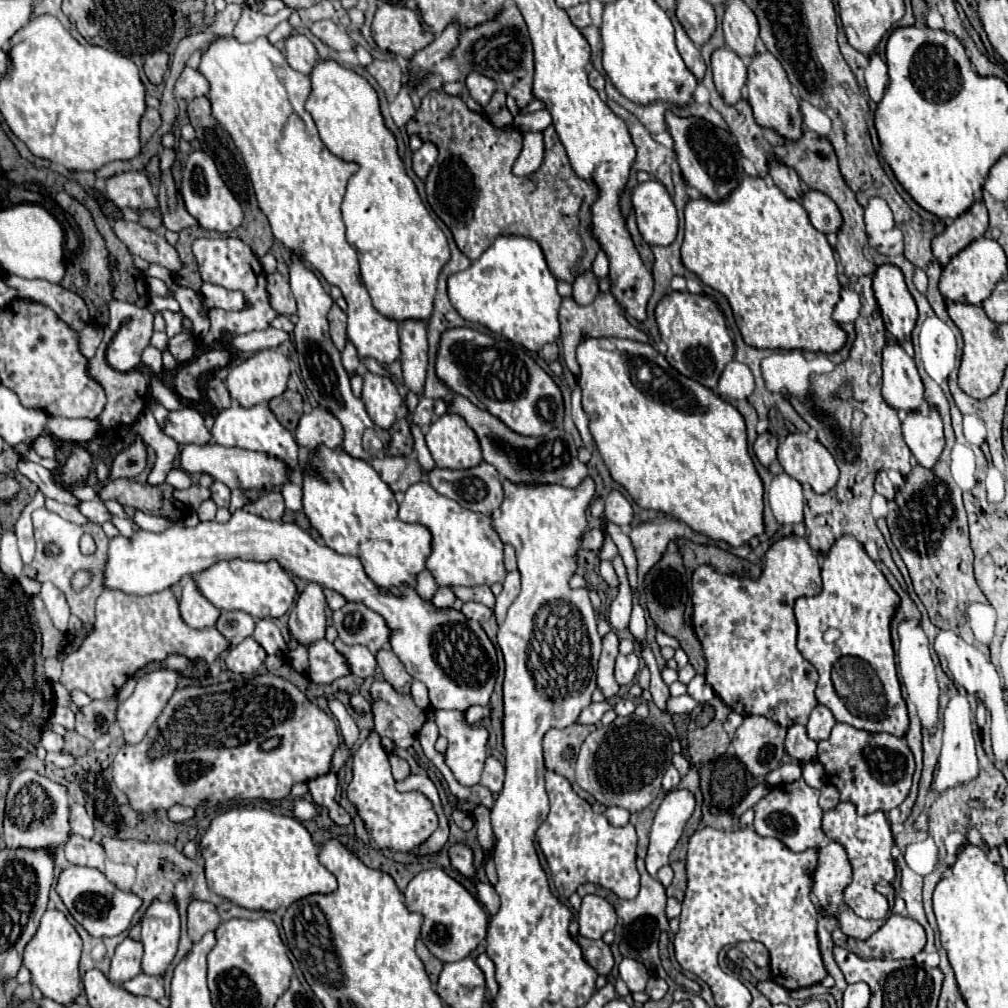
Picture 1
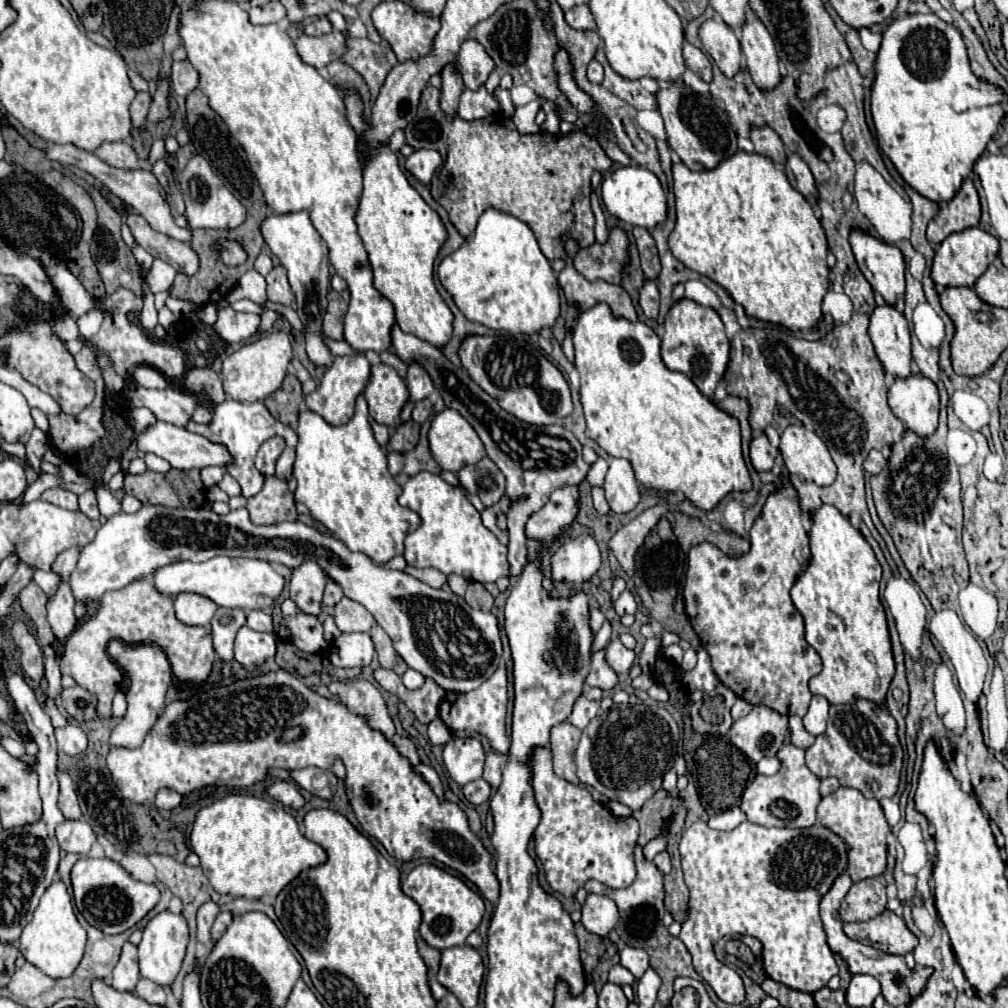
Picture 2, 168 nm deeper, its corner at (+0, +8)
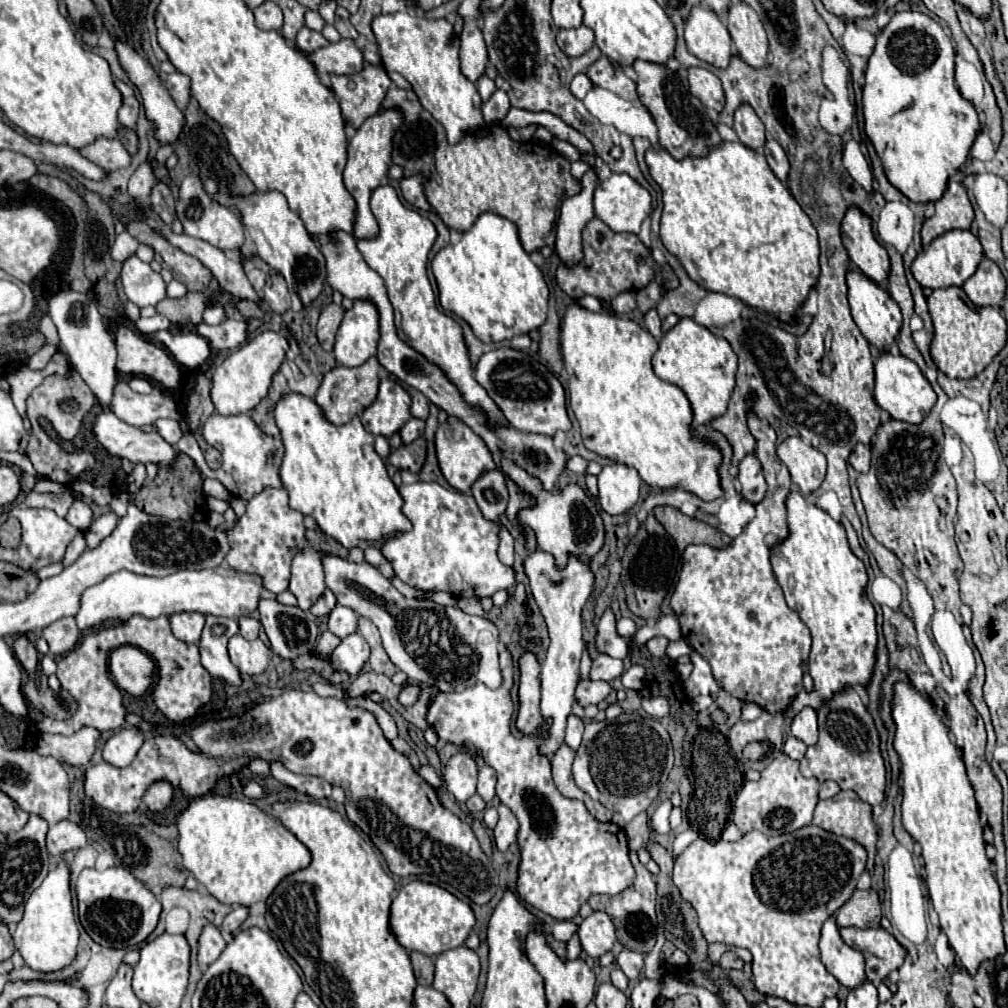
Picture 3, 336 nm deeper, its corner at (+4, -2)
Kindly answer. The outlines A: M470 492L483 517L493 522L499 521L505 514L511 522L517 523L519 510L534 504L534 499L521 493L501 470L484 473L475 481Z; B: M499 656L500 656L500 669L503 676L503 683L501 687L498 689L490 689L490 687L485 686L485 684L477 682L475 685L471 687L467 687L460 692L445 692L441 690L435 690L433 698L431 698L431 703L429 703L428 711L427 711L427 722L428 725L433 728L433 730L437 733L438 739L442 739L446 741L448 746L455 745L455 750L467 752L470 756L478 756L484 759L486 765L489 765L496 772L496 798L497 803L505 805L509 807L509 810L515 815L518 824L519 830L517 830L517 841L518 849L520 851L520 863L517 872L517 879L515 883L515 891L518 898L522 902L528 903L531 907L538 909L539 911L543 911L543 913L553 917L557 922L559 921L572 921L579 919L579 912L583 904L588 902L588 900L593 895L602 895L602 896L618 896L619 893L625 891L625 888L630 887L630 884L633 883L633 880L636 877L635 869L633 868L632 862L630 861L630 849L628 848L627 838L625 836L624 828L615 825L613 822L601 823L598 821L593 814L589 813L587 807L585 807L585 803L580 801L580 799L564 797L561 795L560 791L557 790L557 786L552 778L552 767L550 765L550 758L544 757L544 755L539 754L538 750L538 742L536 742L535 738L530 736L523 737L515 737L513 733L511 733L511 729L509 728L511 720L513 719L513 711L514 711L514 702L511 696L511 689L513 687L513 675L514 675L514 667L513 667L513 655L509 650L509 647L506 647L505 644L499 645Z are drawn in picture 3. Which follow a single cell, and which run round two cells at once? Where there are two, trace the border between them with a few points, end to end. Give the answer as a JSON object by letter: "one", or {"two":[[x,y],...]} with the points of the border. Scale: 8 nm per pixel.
{"A":{"two":[[506,476],[505,481],[509,498],[505,513]]},"B":"one"}

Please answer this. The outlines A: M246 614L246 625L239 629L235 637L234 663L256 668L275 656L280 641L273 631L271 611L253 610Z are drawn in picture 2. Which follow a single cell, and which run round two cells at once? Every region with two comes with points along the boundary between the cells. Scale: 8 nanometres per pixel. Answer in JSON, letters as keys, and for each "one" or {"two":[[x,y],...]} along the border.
{"A":{"two":[[246,625],[254,630],[274,633]]}}

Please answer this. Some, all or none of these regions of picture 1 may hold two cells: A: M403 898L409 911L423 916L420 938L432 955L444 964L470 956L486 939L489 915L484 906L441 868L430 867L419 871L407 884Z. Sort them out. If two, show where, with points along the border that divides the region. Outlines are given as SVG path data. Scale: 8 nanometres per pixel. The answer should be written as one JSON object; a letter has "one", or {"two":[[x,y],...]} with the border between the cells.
{"A":"one"}

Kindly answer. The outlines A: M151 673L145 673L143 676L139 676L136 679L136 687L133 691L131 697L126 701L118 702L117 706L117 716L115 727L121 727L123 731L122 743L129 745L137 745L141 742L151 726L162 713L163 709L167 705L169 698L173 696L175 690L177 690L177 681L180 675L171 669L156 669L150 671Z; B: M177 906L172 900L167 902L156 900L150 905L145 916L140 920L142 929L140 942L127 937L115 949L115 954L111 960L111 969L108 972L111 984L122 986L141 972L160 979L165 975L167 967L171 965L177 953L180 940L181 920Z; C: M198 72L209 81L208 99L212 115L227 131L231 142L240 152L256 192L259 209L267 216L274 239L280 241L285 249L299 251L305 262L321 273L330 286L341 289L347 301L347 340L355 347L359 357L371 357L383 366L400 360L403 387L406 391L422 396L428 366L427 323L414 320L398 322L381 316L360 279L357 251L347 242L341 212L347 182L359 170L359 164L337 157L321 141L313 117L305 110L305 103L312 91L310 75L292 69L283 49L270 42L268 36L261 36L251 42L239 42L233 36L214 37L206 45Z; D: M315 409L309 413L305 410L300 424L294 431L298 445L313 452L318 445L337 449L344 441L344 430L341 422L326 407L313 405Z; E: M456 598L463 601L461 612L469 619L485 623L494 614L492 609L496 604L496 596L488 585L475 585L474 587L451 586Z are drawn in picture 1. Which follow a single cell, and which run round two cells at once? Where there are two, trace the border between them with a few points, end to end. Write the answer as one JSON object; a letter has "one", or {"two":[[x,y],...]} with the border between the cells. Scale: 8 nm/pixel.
{"A":"one","B":{"two":[[141,941],[141,956],[141,971]]},"C":{"two":[[400,322],[398,330],[400,359]]},"D":"one","E":{"two":[[463,604],[468,601],[481,602],[491,610]]}}

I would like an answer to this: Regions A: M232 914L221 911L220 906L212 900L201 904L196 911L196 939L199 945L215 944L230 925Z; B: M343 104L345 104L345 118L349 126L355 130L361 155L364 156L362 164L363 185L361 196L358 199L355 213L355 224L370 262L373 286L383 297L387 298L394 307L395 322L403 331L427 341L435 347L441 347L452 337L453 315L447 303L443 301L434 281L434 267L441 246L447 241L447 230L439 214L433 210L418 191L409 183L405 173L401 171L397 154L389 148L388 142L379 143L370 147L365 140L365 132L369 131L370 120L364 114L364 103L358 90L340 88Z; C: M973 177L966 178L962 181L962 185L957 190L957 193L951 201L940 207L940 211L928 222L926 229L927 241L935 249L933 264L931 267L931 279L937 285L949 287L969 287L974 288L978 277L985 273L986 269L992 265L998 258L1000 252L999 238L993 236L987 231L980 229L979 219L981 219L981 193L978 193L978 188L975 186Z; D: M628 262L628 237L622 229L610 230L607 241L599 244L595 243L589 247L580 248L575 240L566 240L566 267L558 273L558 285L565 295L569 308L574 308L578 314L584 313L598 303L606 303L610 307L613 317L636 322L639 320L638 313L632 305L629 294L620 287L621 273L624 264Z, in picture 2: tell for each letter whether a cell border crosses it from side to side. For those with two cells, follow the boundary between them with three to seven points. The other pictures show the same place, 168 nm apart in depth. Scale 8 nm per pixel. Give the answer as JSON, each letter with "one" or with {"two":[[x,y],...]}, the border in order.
{"A":{"two":[[220,910],[209,930],[211,944]]},"B":"one","C":{"two":[[978,226],[968,226],[962,230],[952,232],[935,249]]},"D":{"two":[[579,247],[572,258],[572,266],[581,275],[590,281],[601,279],[619,284]]}}

